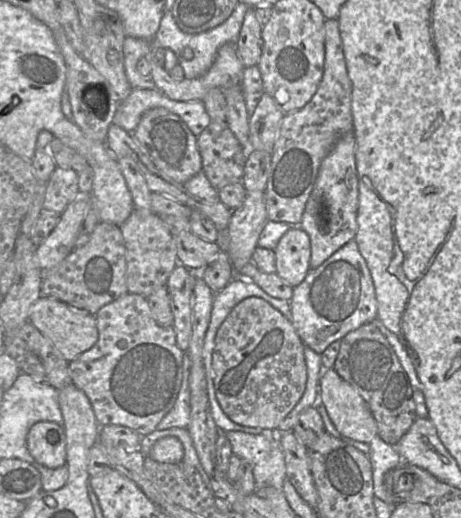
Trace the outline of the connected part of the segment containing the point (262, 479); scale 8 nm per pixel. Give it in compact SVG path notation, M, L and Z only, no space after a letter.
M263 430L262 434L226 432L233 454L252 467L256 489L266 486L283 489L287 478L284 452L272 431Z

